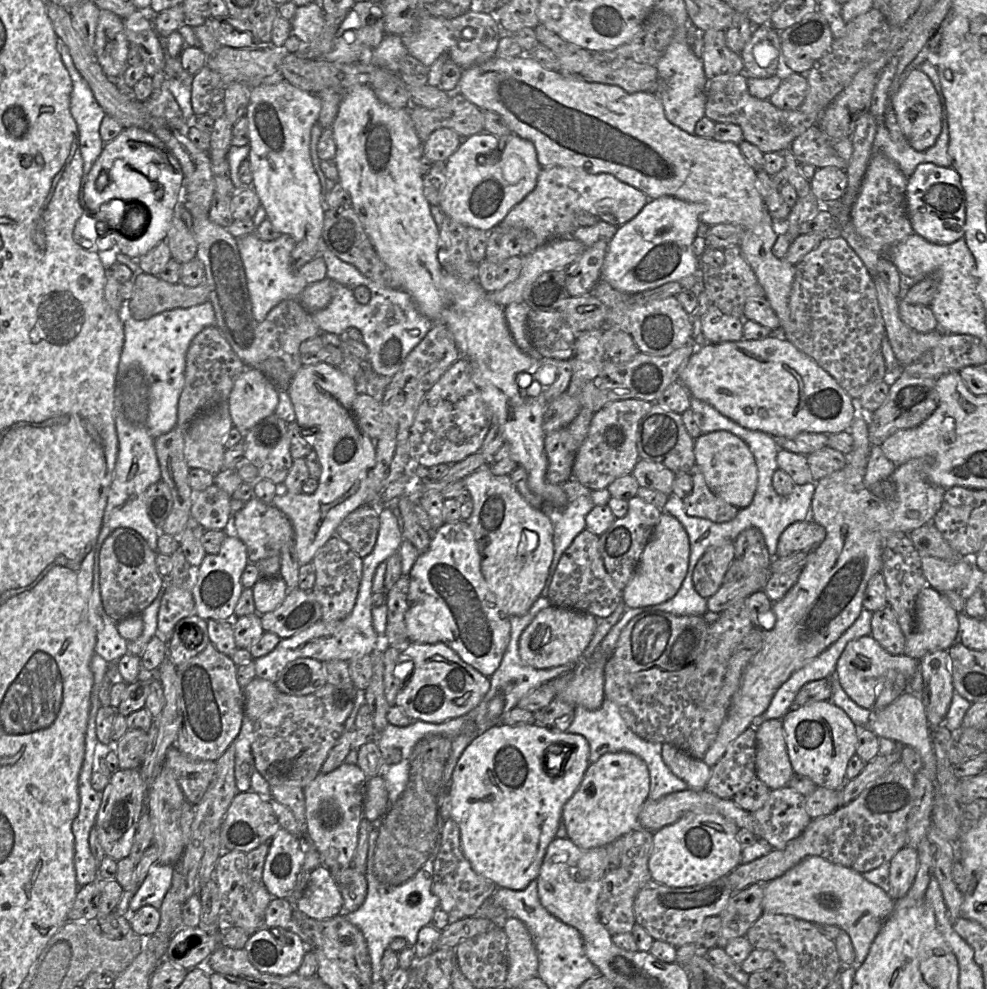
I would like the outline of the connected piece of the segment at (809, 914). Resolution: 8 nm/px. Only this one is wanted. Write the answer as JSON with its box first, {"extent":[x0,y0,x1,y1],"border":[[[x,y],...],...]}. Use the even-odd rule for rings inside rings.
{"extent":[762,856,894,965],"border":[[[811,856],[799,862],[782,876],[764,884],[762,906],[763,911],[767,913],[793,916],[815,925],[833,925],[846,931],[855,951],[855,965],[859,965],[867,957],[883,922],[894,910],[894,900],[888,893],[866,880],[862,873],[833,864],[818,856]]]}

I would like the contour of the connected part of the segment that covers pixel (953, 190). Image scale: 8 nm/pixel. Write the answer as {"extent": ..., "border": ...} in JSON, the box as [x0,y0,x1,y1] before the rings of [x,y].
{"extent":[906,163,965,244],"border":[[[920,163],[907,179],[906,203],[913,233],[927,241],[950,244],[964,236],[965,193],[960,176],[954,168]]]}

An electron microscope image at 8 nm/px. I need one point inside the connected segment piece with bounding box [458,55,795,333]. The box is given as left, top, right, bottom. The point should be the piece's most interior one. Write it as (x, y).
(599, 128)

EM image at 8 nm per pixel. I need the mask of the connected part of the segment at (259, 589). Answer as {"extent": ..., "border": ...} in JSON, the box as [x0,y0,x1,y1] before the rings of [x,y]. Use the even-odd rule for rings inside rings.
{"extent":[252,576,288,615],"border":[[[280,576],[261,577],[252,590],[256,613],[259,615],[279,607],[288,593],[286,583]]]}

